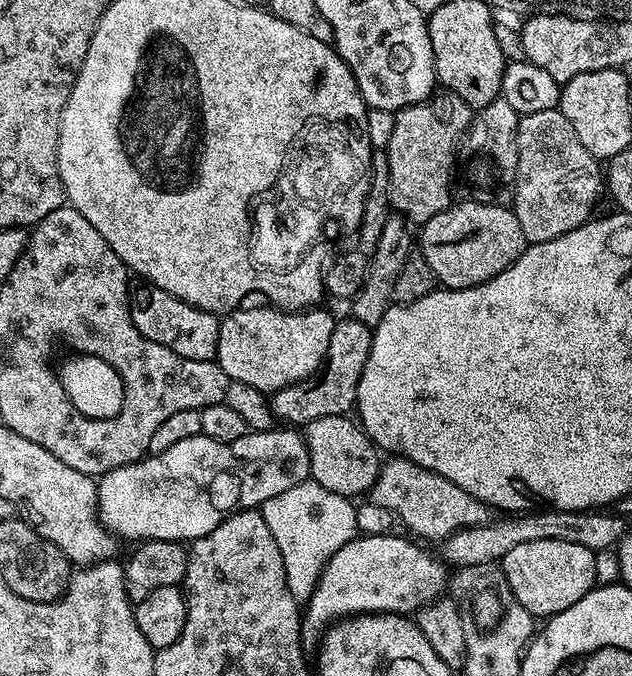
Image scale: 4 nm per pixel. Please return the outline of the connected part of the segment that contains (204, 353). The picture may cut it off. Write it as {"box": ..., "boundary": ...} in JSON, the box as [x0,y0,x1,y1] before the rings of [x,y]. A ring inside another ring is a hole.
{"box":[128,282,221,359],"boundary":[[[140,282],[137,288],[135,285],[129,291],[128,309],[136,329],[150,338],[150,342],[158,342],[158,346],[166,346],[166,350],[174,350],[174,354],[182,354],[182,358],[216,359],[221,322],[217,313],[195,308],[193,304],[187,304],[174,294],[147,282]]]}

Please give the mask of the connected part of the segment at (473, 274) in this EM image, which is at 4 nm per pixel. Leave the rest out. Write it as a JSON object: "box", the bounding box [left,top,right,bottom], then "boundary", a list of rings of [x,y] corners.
{"box":[422,199,528,289],"boundary":[[[474,199],[457,201],[430,218],[432,222],[432,252],[422,252],[437,281],[445,289],[468,289],[485,284],[506,270],[528,248],[516,213],[511,207]]]}

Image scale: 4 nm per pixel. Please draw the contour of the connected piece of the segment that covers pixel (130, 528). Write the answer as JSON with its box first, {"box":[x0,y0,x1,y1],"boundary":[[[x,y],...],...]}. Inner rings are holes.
{"box":[96,434,225,542],"boundary":[[[203,434],[174,442],[170,450],[149,454],[137,464],[105,472],[96,485],[101,524],[117,537],[125,536],[131,542],[191,542],[210,534],[214,526],[223,522],[225,513],[200,520],[200,508],[204,508],[204,488],[200,488],[200,444],[204,444]]]}

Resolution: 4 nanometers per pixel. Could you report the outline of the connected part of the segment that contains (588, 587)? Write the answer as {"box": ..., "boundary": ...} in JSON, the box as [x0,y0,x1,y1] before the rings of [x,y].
{"box":[502,540,597,618],"boundary":[[[552,540],[523,542],[502,559],[504,580],[512,591],[511,599],[534,618],[557,616],[592,591],[597,563],[597,553],[586,546]]]}

